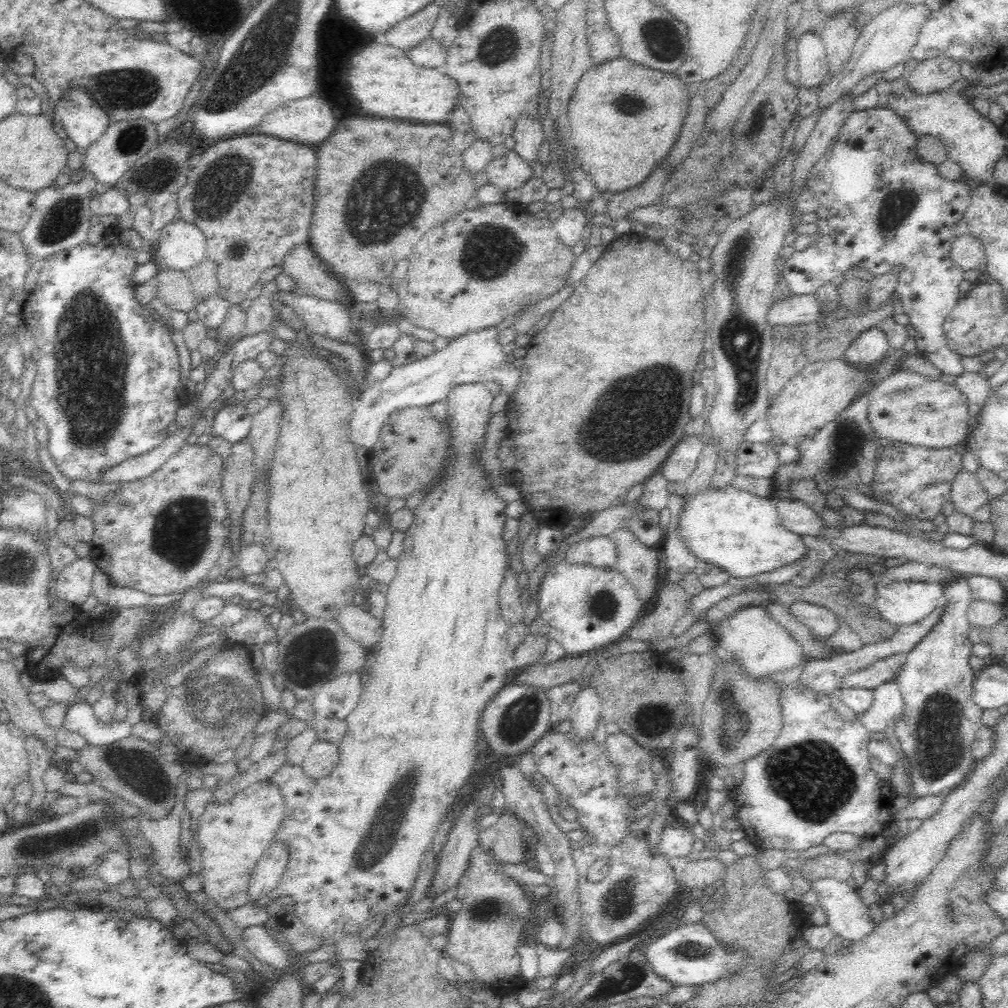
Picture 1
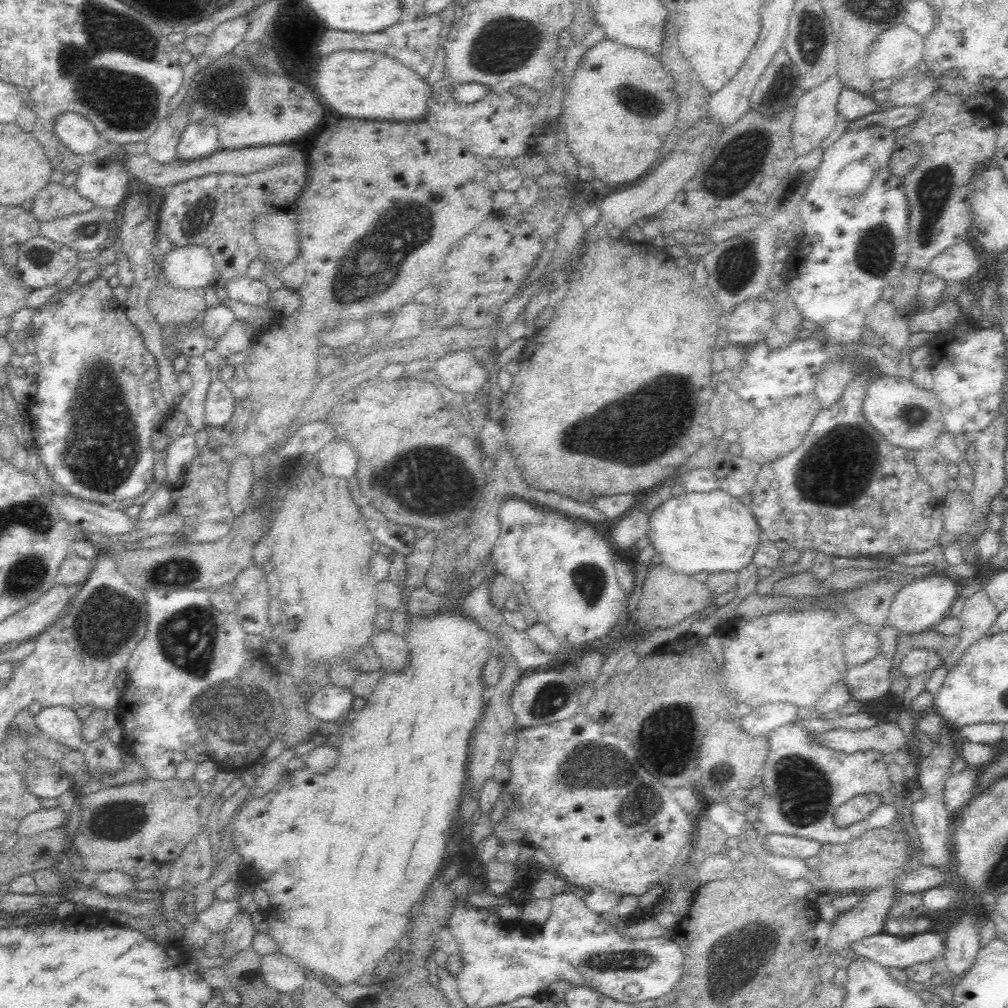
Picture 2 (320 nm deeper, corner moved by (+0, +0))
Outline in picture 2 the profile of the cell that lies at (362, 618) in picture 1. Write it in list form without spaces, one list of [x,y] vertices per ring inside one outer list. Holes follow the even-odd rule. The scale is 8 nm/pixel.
[[[375,630],[369,644],[381,658],[383,672],[399,673],[407,667],[410,658],[408,643],[393,630]]]

